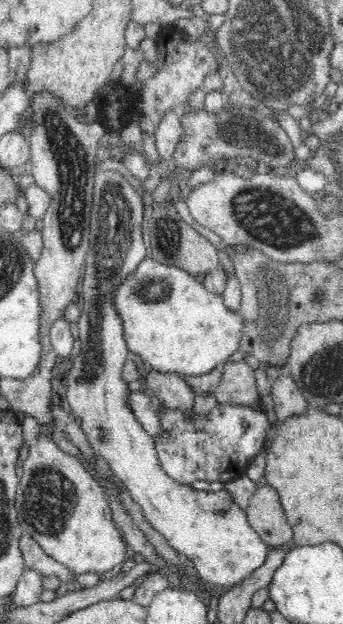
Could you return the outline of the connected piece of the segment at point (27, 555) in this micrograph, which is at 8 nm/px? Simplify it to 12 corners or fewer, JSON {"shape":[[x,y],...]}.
{"shape":[[29,533],[19,548],[26,568],[42,576],[74,580],[72,571],[53,560]]}

